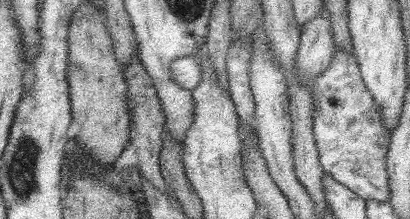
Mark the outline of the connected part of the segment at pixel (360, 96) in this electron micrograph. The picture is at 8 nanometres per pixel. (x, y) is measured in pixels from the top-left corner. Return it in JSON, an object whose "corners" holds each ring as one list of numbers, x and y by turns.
{"corners":[[334,50,329,66,308,84,313,103,312,136,322,171,362,200,387,202,390,191,385,158,389,133,361,81,353,53]]}

